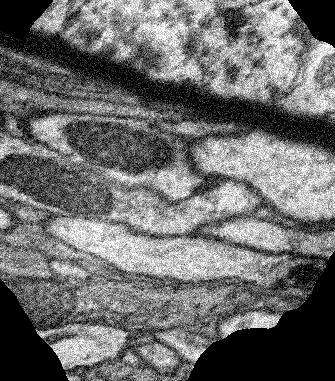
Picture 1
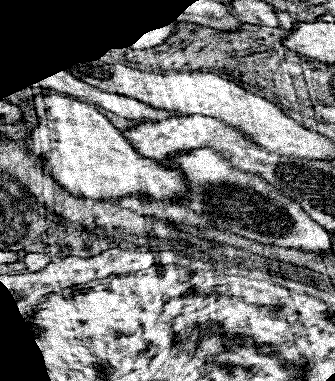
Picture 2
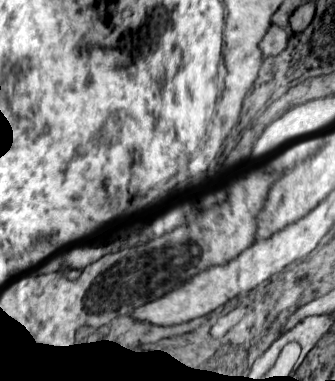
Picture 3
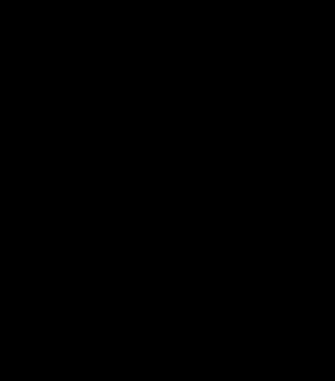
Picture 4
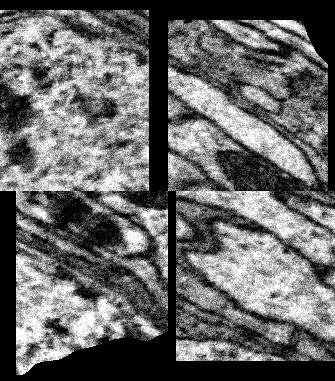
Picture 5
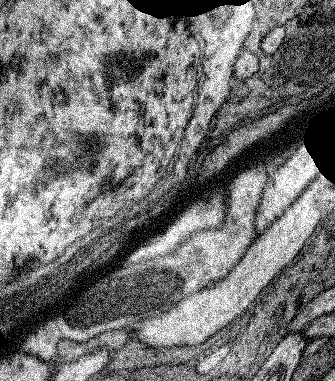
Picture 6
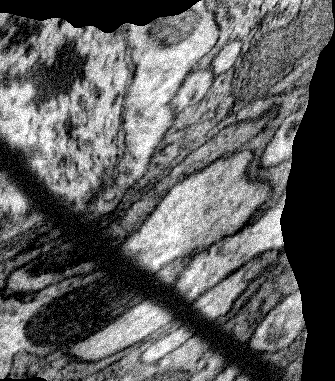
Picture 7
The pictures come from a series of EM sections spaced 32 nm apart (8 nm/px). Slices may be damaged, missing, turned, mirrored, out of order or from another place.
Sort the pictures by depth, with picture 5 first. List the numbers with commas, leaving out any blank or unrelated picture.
5, 7, 3, 6, 1, 2

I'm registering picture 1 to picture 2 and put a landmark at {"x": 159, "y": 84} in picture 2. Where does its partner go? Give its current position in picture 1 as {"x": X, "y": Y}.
{"x": 234, "y": 269}

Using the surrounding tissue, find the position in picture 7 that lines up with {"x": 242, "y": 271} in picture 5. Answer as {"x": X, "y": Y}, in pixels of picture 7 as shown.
{"x": 210, "y": 196}

